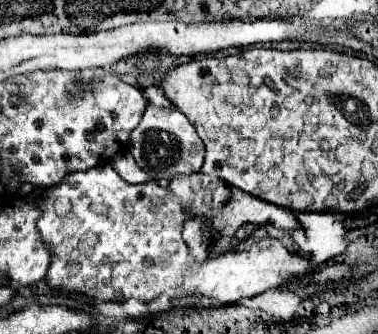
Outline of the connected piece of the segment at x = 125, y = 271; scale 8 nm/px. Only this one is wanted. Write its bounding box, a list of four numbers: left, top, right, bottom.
[20,164,354,304]

